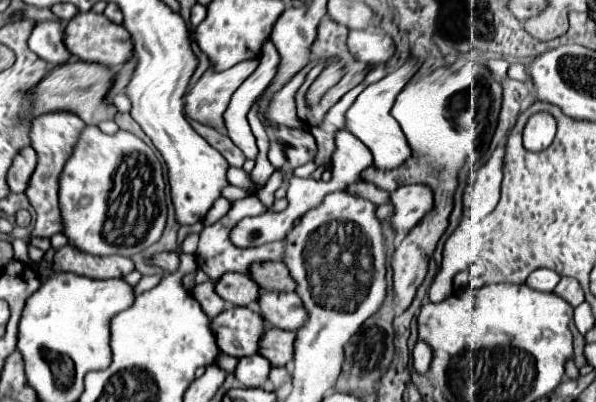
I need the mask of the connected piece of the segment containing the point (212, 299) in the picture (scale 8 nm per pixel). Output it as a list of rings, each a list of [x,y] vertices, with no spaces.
[[[205,281],[205,283],[195,285],[191,289],[191,295],[199,301],[199,305],[201,305],[201,309],[205,311],[207,317],[215,317],[219,311],[225,309],[225,301],[219,299],[219,295],[215,293],[211,281]]]

